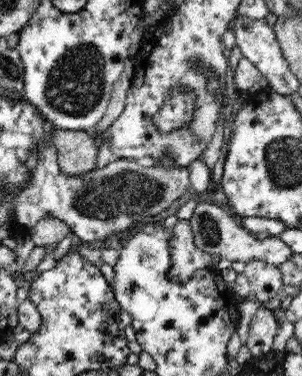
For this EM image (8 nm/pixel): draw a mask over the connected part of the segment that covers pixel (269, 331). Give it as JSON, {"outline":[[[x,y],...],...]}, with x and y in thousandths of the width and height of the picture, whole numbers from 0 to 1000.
{"outline":[[[874,816],[828,854],[818,923],[841,952],[901,931],[907,896],[924,880],[921,859],[904,827]]]}

